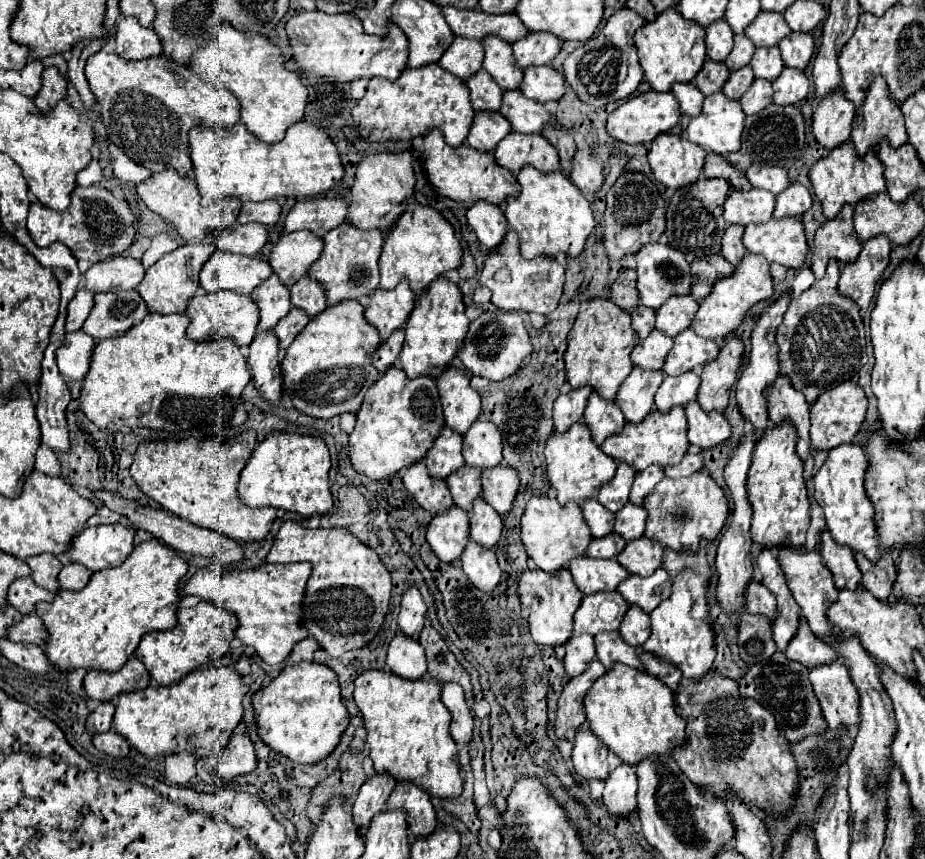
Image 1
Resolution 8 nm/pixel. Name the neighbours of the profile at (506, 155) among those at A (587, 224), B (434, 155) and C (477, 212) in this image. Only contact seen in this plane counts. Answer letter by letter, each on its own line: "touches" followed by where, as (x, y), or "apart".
A: touches (537, 170)
B: touches (501, 165)
C: apart

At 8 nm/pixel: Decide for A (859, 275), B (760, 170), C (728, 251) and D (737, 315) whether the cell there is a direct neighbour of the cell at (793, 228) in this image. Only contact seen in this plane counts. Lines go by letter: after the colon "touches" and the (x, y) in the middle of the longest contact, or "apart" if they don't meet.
A: apart
B: apart
C: touches (742, 239)
D: touches (758, 254)

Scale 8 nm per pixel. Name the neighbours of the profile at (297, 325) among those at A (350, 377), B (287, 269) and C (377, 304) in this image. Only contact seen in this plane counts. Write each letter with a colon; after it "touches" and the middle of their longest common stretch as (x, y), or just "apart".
A: touches (299, 333)
B: apart
C: apart

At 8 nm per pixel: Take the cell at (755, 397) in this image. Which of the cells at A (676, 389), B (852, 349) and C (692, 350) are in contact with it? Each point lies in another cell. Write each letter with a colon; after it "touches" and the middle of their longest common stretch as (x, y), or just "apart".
A: apart
B: touches (775, 336)
C: apart

